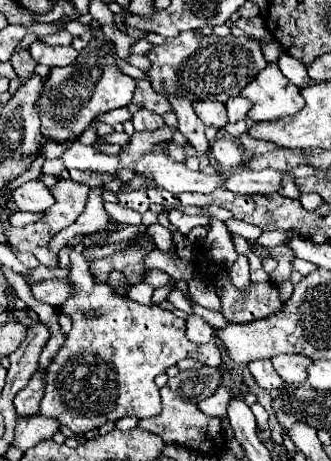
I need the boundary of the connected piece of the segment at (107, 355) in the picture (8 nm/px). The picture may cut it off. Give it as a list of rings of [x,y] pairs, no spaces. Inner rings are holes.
[[[70,251],[70,261],[72,267],[70,267],[68,283],[72,285],[72,295],[58,307],[58,311],[72,321],[72,331],[66,335],[64,345],[58,349],[58,353],[54,355],[54,359],[46,369],[44,375],[46,391],[40,401],[40,415],[60,421],[62,425],[70,427],[76,435],[82,435],[90,429],[98,429],[104,425],[104,421],[118,421],[122,417],[136,417],[136,419],[156,417],[162,409],[158,387],[154,383],[156,375],[164,373],[168,367],[176,365],[180,359],[186,357],[198,359],[208,367],[222,365],[220,349],[212,343],[196,345],[188,341],[184,335],[186,323],[178,319],[172,311],[164,311],[156,303],[146,307],[134,303],[128,297],[116,297],[108,285],[94,283],[86,265],[88,261],[78,251]],[[86,311],[96,313],[96,317],[92,319],[84,317]]]

